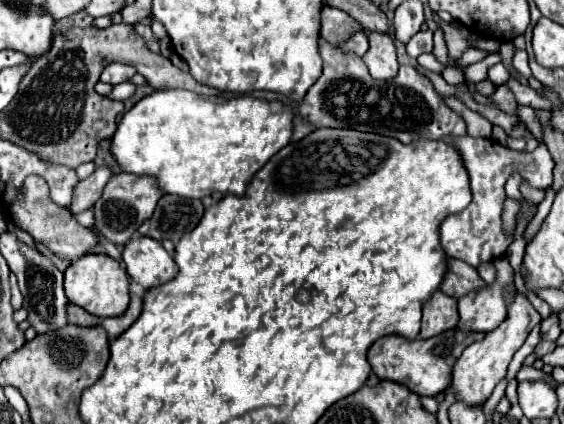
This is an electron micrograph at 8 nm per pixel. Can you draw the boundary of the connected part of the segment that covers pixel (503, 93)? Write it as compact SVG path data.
M500 85L492 94L492 99L496 101L498 109L502 109L502 111L506 111L506 113L514 113L514 109L516 109L516 105L518 105L516 99L514 99L514 93L510 91L508 85Z

